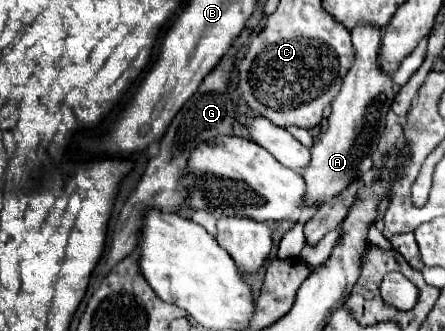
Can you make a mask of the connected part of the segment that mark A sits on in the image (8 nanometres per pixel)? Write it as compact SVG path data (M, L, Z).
M361 24L351 30L355 58L349 72L343 78L343 86L331 104L331 116L325 128L321 128L315 144L311 146L311 162L301 168L301 176L307 184L301 208L325 204L341 194L351 182L361 176L361 160L371 156L385 130L385 116L395 98L393 80L379 68L379 48L383 28Z

